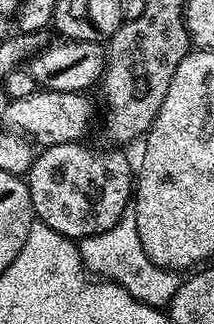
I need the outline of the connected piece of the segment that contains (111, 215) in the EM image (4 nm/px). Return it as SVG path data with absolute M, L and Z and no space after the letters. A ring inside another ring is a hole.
M72 143L69 145L48 145L42 150L43 154L36 156L31 162L31 168L25 174L27 183L27 190L31 196L31 207L34 216L38 218L42 224L53 227L53 231L57 231L62 237L70 237L72 239L82 239L85 237L92 237L101 231L109 231L109 227L116 225L118 221L124 220L126 211L129 209L129 202L133 197L133 165L131 169L131 161L126 157L126 152L120 151L115 147L103 147L107 149L90 149L87 143Z

